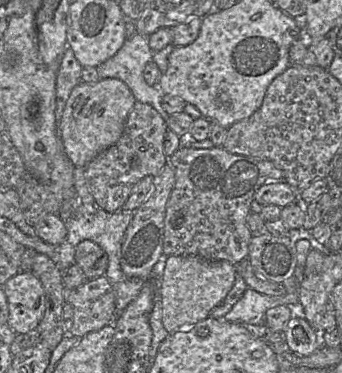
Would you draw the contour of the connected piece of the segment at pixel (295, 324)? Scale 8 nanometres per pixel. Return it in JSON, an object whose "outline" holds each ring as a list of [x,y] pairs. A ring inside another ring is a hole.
{"outline":[[[296,311],[288,321],[283,336],[289,348],[301,356],[310,355],[322,346],[322,333],[316,331],[302,314]]]}

